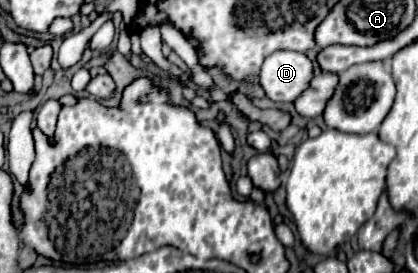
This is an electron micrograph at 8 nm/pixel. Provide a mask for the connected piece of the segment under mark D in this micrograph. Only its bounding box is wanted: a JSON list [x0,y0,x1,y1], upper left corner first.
[260,50,312,102]

